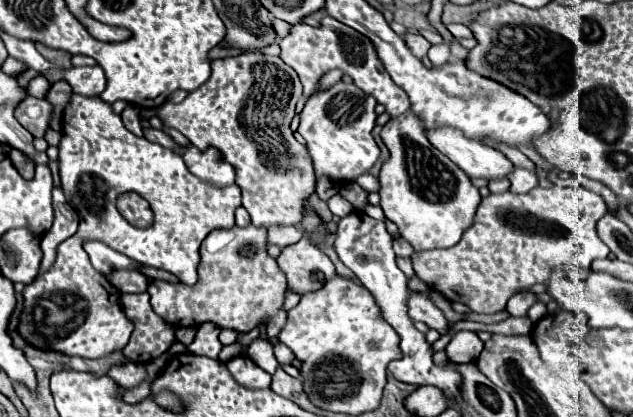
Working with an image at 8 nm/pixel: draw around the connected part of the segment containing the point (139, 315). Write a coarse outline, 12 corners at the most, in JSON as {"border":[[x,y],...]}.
{"border":[[148,293],[122,295],[134,323],[128,361],[148,363],[176,341],[152,311]]}

